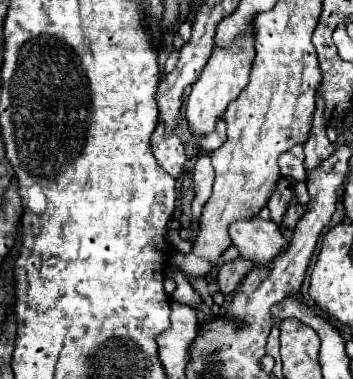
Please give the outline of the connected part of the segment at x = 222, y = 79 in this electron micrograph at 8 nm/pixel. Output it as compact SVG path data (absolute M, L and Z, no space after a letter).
M249 22L249 28L237 36L231 46L227 48L215 48L209 62L205 64L201 76L197 78L197 82L191 86L191 94L187 98L185 104L185 114L189 120L189 128L193 134L207 134L215 130L215 122L219 116L223 116L225 108L229 106L229 102L233 102L239 92L247 86L249 80L249 70L253 64L253 54L255 54L255 22Z

